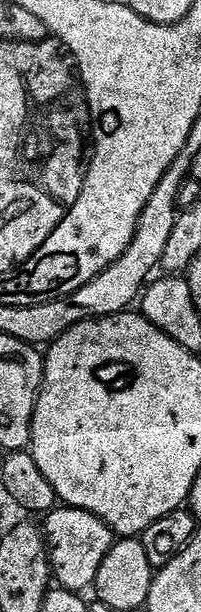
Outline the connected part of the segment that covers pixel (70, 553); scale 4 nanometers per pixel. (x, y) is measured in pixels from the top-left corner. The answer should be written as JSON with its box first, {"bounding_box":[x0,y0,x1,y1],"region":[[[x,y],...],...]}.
{"bounding_box":[44,504,114,591],"region":[[[65,504],[45,515],[44,522],[46,551],[50,557],[53,581],[63,590],[89,591],[96,580],[96,572],[100,572],[100,564],[104,564],[104,556],[108,556],[114,546],[114,531],[108,528],[108,524],[104,524],[104,520],[92,516],[92,512]]]}

